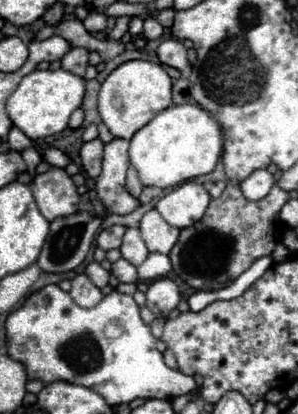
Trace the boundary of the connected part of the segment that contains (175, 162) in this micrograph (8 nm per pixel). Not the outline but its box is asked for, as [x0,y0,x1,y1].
[130,104,222,188]

